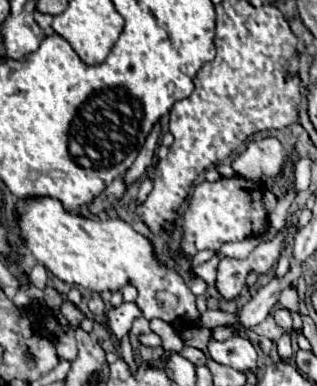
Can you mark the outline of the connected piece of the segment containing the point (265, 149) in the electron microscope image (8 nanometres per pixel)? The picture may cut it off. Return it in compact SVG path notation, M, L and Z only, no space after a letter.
M268 135L264 139L250 141L246 149L232 161L232 169L238 175L268 183L274 175L282 171L284 161L286 161L284 147L276 137Z

